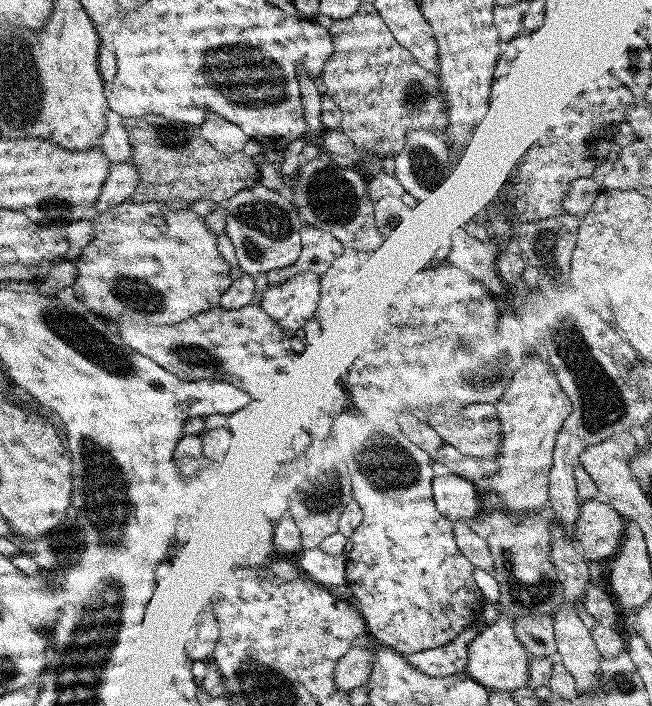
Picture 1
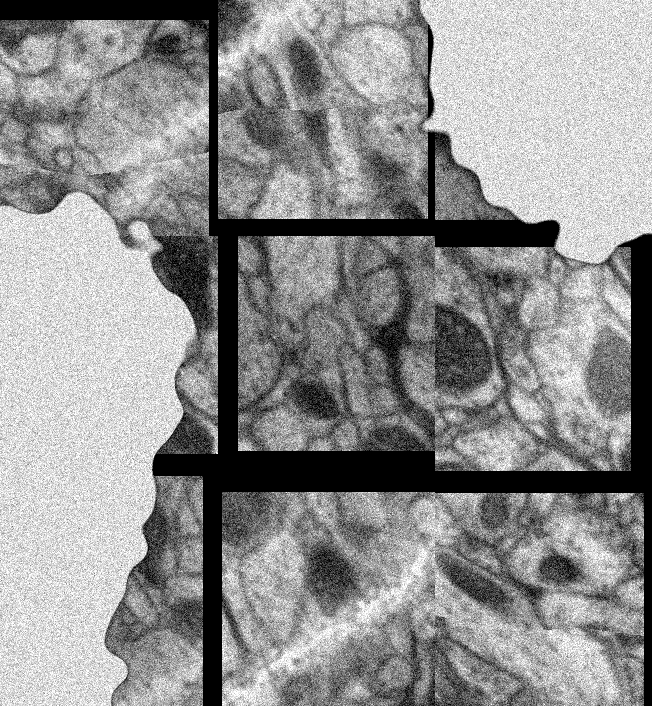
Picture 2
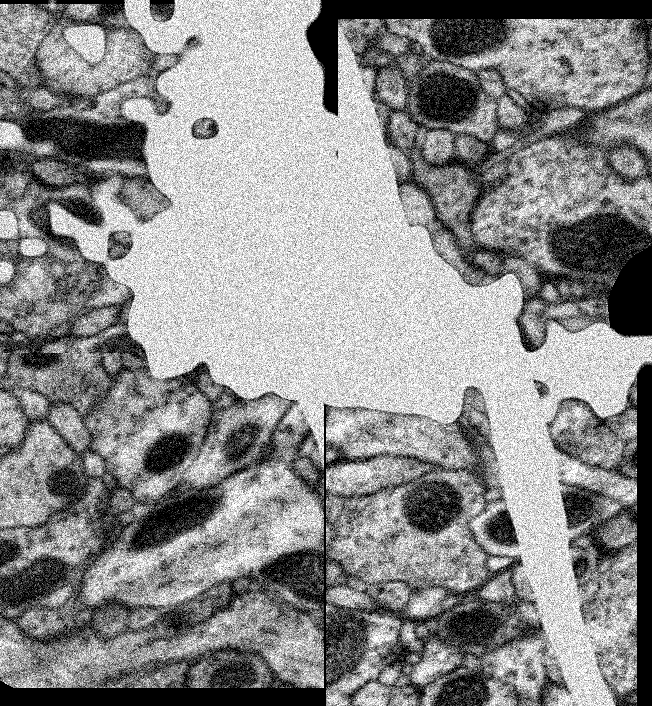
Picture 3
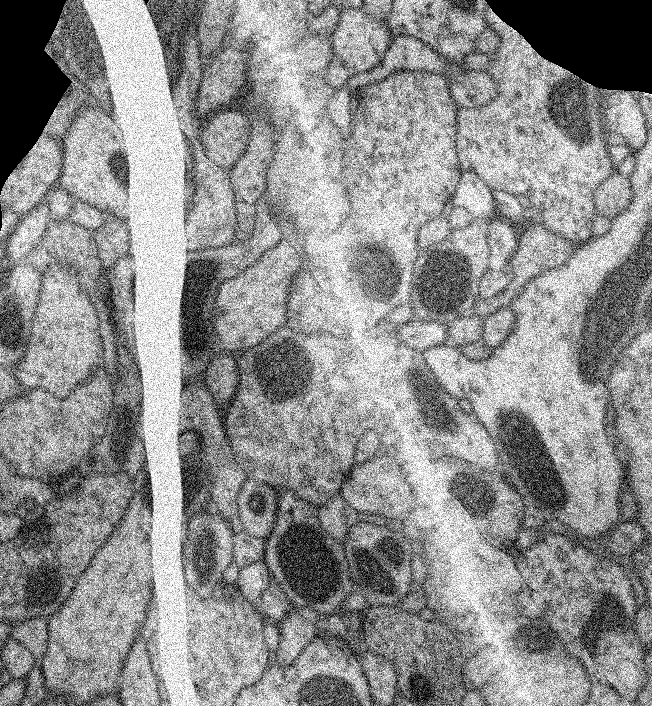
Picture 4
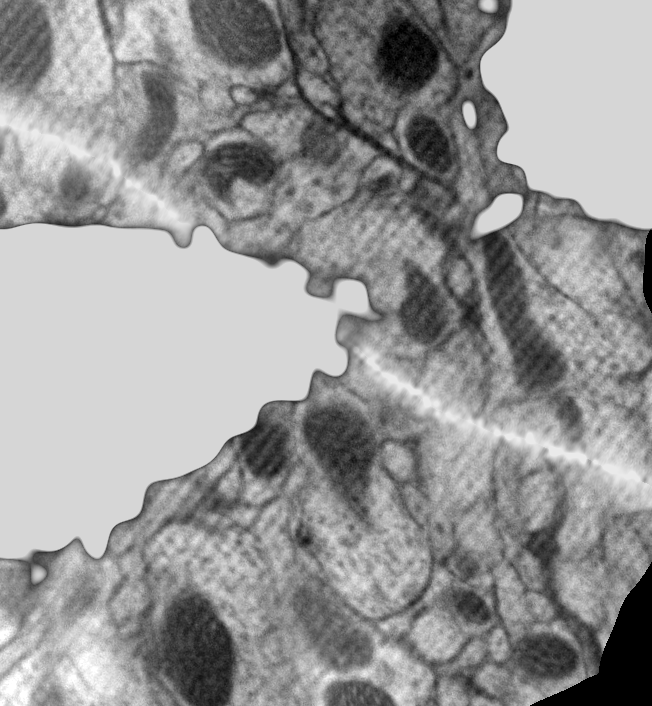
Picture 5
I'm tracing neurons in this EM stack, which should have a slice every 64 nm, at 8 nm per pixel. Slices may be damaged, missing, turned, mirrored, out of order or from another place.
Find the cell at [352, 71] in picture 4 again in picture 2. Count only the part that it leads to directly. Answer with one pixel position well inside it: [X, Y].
[279, 433]

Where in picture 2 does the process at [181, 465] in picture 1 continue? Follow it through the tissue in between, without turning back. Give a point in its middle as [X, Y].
[425, 516]

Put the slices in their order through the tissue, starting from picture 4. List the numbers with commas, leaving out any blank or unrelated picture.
4, 1, 3, 5, 2

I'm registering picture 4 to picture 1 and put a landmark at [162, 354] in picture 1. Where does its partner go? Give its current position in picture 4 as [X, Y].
[478, 434]

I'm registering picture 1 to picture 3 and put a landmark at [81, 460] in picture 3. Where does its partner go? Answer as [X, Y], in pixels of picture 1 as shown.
[80, 220]

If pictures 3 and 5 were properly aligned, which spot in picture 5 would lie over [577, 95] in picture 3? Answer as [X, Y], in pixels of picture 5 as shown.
[329, 564]

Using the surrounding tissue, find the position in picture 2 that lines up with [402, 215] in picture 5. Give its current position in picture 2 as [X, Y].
[194, 74]

